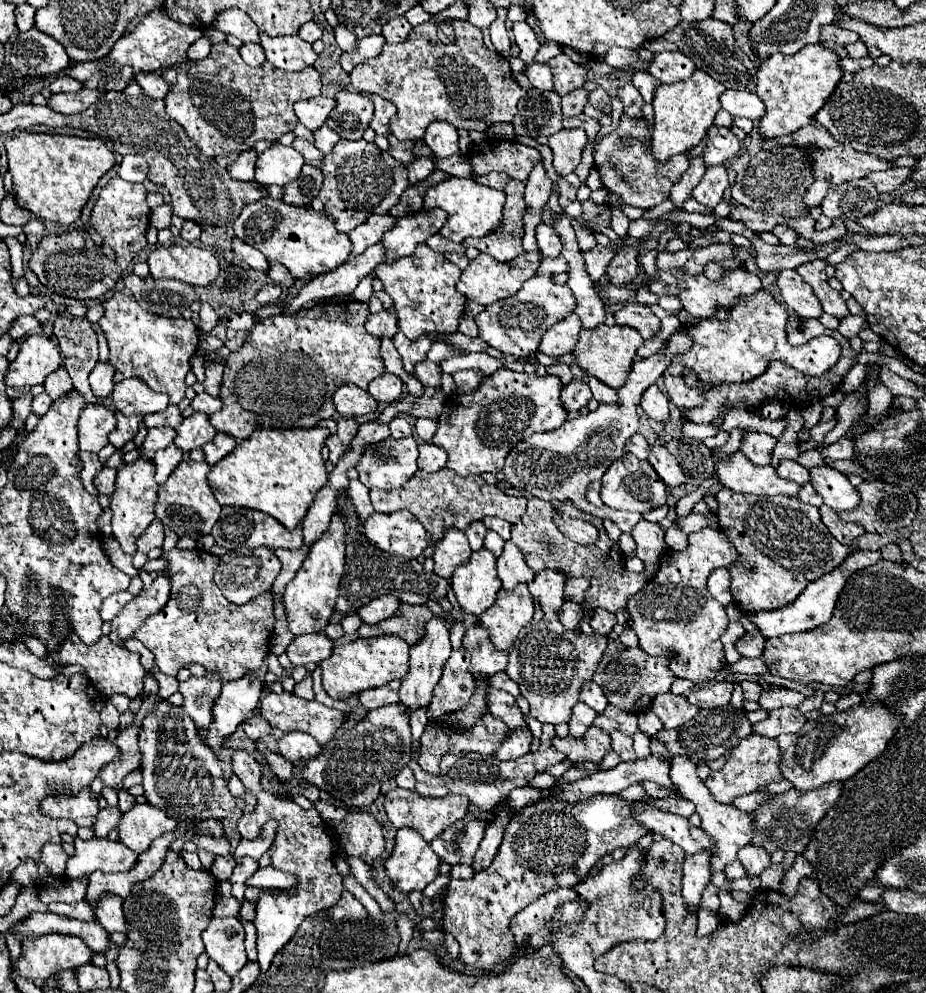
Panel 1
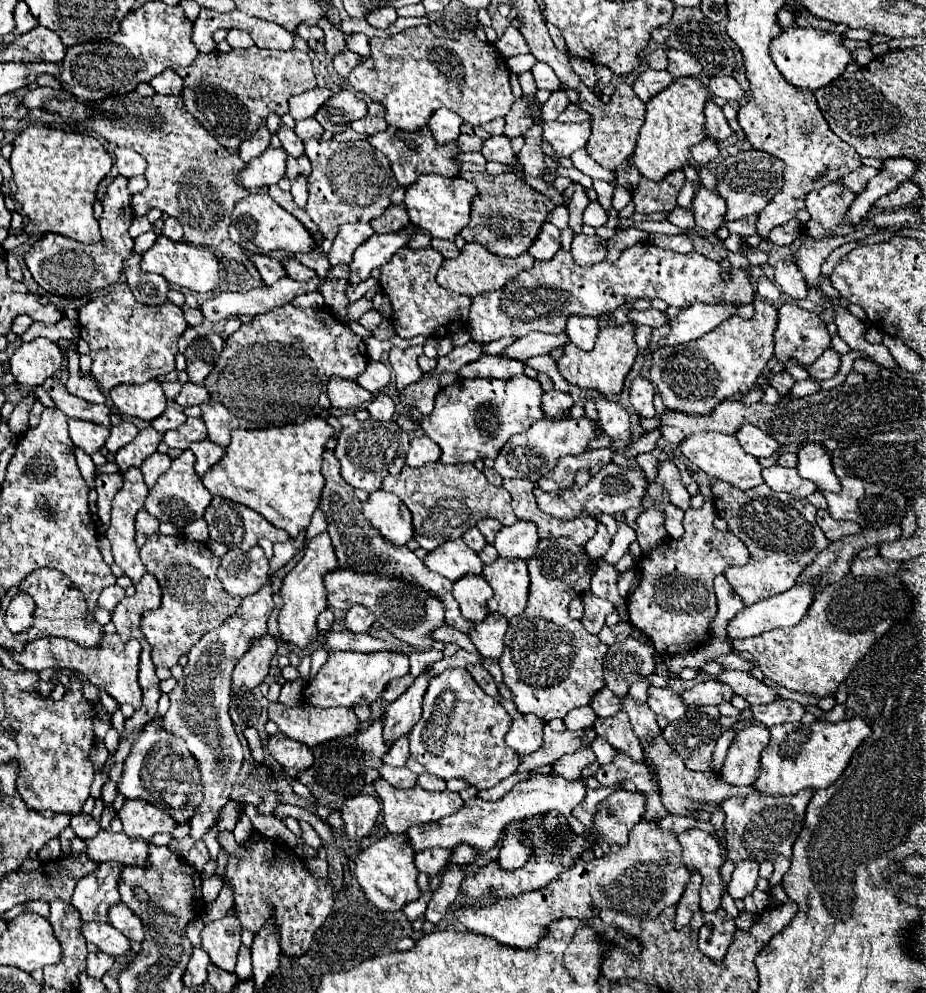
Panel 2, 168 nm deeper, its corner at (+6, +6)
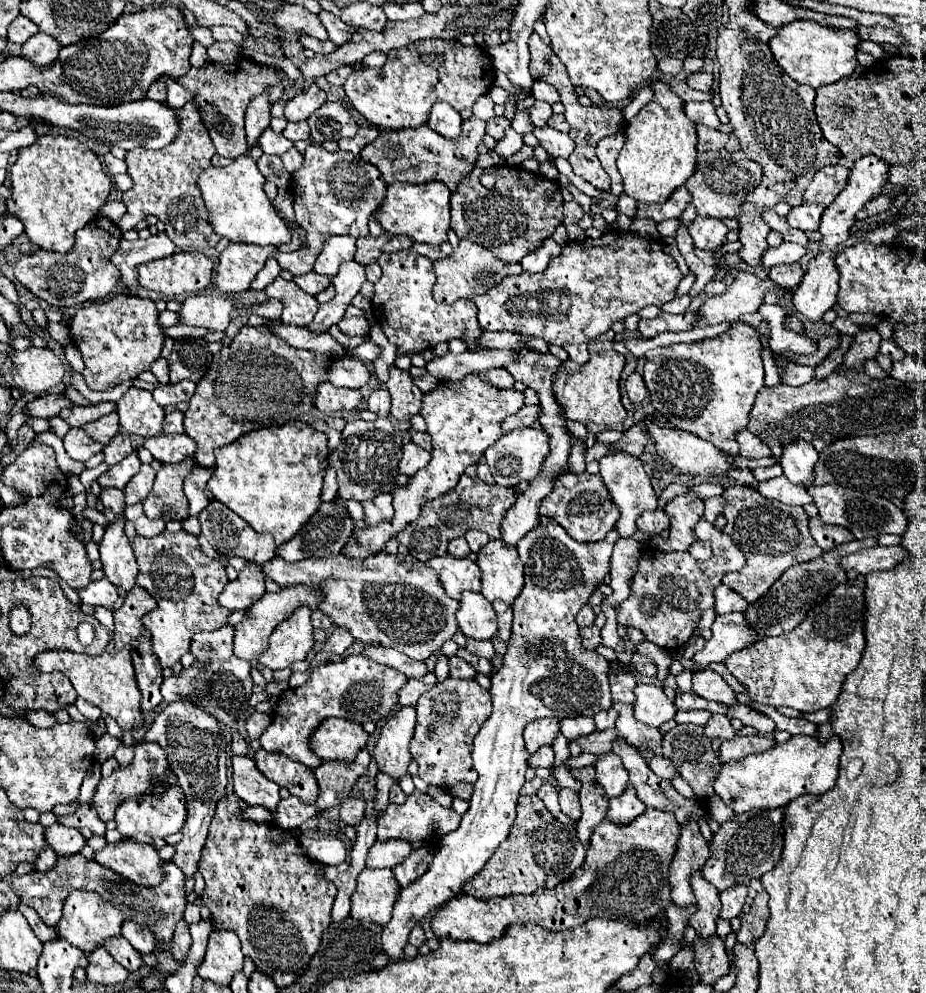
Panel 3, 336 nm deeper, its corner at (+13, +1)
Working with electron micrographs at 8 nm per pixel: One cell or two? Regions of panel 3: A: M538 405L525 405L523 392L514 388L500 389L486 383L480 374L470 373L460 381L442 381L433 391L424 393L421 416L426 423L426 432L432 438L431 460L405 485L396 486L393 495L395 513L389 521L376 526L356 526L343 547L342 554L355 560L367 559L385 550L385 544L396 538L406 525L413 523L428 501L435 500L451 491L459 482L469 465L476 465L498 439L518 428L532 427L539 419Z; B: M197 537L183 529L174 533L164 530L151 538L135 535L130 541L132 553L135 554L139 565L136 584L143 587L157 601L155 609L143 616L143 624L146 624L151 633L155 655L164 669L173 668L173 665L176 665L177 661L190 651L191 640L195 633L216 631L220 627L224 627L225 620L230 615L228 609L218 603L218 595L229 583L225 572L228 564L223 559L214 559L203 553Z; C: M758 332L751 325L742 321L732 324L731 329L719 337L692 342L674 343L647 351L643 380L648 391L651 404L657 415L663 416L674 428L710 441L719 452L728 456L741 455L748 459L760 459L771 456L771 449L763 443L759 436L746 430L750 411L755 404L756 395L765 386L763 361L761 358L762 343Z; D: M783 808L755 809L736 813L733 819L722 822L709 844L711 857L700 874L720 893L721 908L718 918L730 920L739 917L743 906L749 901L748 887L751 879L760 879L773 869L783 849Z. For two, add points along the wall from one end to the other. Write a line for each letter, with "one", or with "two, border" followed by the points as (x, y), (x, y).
A: two, border (524, 405), (502, 420), (499, 425), (499, 434), (501, 436)
B: one
C: two, border (745, 430), (740, 430), (734, 436), (740, 453)
D: two, border (747, 887), (737, 884), (727, 888), (720, 894)

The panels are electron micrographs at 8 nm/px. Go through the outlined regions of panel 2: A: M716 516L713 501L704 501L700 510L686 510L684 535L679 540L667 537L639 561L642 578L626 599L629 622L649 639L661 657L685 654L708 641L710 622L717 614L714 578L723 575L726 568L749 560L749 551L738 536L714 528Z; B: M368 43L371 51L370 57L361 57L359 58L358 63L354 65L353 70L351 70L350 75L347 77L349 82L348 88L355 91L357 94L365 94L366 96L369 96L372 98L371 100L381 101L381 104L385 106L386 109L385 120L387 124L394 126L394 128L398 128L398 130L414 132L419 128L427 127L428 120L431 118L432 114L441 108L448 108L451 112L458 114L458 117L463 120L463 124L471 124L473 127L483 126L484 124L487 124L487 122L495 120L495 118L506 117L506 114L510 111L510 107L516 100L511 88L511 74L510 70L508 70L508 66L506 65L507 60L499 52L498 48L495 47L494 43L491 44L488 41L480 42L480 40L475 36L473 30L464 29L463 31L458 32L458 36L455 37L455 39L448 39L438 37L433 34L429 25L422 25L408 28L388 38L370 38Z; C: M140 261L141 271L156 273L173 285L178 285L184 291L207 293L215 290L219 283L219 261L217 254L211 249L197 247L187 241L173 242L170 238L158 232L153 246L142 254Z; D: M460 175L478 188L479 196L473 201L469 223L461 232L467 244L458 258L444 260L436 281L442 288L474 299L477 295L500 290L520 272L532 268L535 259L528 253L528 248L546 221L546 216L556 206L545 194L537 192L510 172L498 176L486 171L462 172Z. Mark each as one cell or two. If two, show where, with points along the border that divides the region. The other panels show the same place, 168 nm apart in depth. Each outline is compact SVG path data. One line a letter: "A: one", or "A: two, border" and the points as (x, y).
A: one
B: one
C: one
D: two, border (467, 243), (474, 241), (496, 255), (507, 257), (515, 257), (527, 251)

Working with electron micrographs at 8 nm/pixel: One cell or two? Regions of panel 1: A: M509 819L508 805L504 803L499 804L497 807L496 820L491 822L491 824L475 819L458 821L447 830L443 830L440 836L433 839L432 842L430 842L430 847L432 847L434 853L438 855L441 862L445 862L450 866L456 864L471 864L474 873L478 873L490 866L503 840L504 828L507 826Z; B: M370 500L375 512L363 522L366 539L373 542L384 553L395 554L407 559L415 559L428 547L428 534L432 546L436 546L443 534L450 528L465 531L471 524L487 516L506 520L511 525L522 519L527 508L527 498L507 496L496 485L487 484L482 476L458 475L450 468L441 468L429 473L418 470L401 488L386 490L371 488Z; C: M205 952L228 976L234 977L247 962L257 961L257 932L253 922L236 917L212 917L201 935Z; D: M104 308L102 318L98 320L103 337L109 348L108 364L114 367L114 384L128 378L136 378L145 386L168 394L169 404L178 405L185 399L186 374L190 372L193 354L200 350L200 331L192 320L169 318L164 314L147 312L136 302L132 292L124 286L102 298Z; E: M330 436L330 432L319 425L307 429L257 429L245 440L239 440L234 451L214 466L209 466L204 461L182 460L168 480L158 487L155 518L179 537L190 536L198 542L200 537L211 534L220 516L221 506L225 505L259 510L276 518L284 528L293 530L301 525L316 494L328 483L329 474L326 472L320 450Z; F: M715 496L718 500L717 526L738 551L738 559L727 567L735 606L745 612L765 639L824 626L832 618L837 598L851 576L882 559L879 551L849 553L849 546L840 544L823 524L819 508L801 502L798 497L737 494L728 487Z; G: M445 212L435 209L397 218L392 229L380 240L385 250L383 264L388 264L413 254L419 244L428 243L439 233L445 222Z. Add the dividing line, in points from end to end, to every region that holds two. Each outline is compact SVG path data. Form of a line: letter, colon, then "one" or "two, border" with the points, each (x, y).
A: two, border (487, 824), (479, 844), (471, 863)
B: two, border (375, 512), (407, 509), (427, 532)
C: two, border (242, 920), (240, 923), (244, 929), (244, 951), (248, 961)
D: one
E: two, border (211, 466), (206, 474), (206, 481), (211, 493), (221, 505)
F: two, border (849, 553), (834, 569), (811, 581), (793, 601), (775, 609), (759, 609), (748, 616)
G: one

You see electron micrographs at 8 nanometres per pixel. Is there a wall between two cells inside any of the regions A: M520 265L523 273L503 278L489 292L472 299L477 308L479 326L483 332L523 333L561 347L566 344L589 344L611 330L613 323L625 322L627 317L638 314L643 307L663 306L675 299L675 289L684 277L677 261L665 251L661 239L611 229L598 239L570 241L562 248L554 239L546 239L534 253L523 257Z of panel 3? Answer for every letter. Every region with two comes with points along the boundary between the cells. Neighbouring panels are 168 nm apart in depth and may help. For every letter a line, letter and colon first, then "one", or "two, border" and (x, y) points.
A: two, border (562, 248), (558, 255), (543, 270), (536, 272), (524, 270)

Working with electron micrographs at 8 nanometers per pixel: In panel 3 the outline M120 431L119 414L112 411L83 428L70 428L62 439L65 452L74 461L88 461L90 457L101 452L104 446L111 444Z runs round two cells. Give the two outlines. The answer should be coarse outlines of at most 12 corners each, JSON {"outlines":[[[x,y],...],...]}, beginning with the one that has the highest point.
{"outlines":[[[112,411],[83,428],[104,446],[121,431],[119,414]],[[70,428],[62,439],[74,461],[88,461],[104,449],[82,428]]]}

